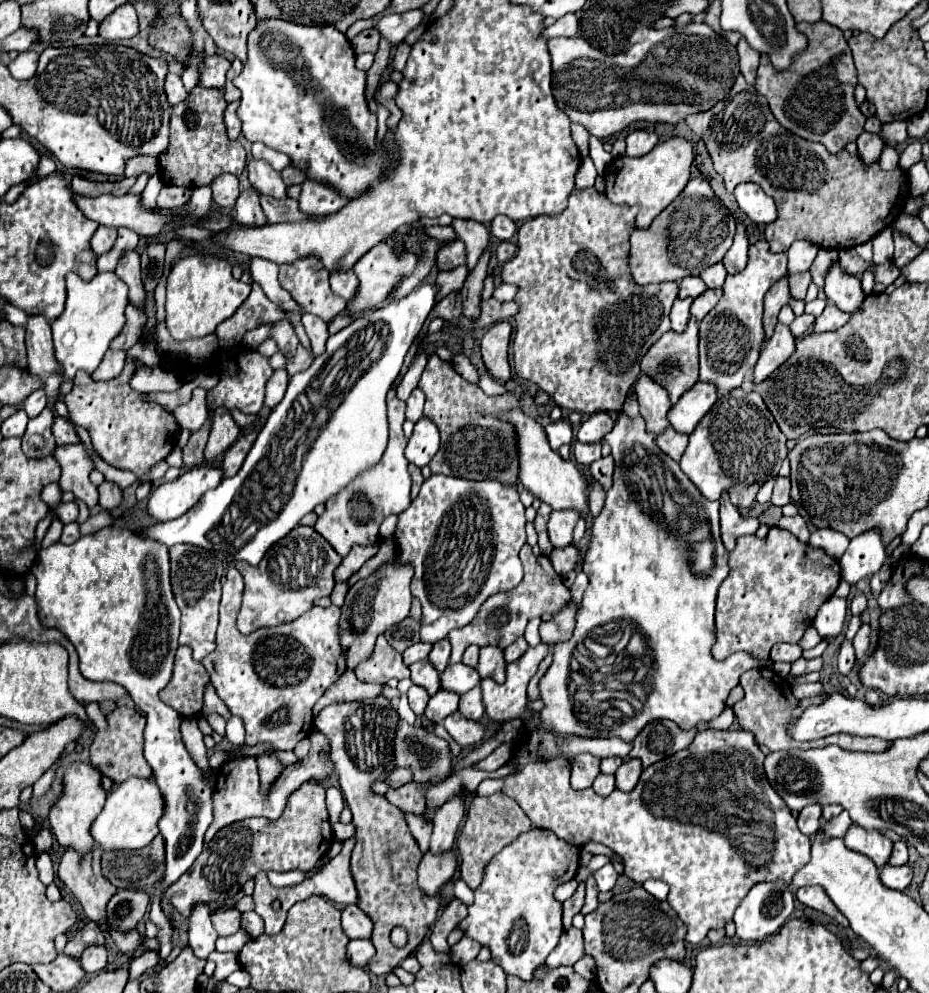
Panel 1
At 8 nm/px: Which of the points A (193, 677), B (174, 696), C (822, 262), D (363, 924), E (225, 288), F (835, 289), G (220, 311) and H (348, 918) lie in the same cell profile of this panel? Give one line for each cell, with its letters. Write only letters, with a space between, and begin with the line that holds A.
A B
C
D H
E G
F

